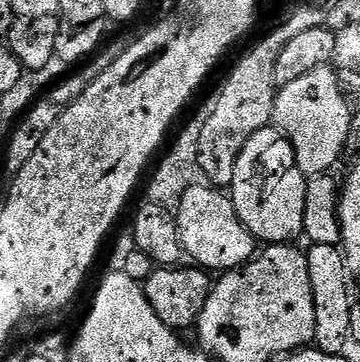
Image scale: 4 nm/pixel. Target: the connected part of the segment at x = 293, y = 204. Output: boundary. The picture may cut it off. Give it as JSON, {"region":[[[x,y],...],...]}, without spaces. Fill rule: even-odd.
{"region":[[[276,127],[255,131],[235,163],[231,186],[233,206],[241,222],[258,242],[283,245],[296,242],[304,234],[304,208],[307,175],[297,165],[297,156],[289,138]]]}

